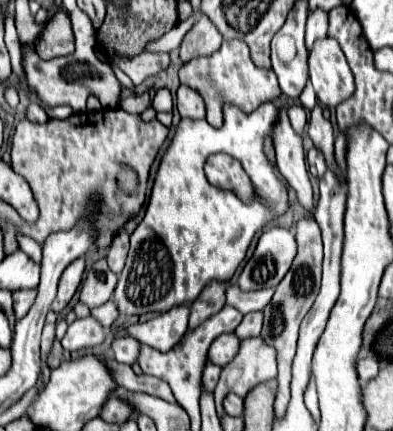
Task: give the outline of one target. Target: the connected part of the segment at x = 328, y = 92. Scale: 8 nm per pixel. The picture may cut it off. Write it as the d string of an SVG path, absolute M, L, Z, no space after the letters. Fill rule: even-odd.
M327 37L309 53L309 81L321 105L335 109L355 93L353 71L335 39Z

